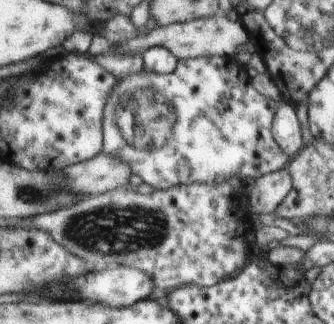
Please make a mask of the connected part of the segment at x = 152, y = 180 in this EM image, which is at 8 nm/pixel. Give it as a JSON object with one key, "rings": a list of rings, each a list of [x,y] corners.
{"rings":[[[210,56],[201,58],[181,59],[177,62],[176,69],[169,74],[161,74],[155,71],[140,70],[128,74],[125,79],[118,80],[108,99],[106,111],[103,115],[103,153],[109,156],[123,157],[128,160],[131,173],[141,177],[144,182],[151,185],[154,190],[165,190],[182,184],[219,184],[228,181],[230,177],[239,177],[241,180],[251,177],[257,180],[263,175],[282,170],[290,162],[291,157],[279,146],[275,139],[272,126],[274,125],[275,113],[280,102],[265,96],[258,91],[247,74],[245,66],[234,57]]]}

